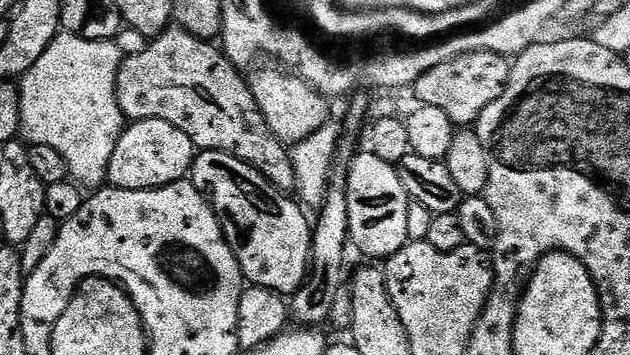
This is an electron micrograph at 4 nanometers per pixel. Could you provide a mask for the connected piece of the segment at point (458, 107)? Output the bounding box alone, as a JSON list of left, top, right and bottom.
[411,51,510,128]

